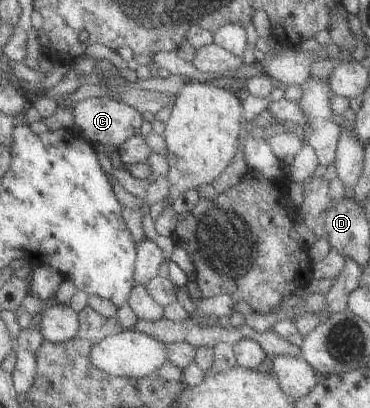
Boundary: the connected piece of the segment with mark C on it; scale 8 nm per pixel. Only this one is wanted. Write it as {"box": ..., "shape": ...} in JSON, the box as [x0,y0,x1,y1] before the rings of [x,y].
{"box":[71,97,143,155],"shape":[[[90,97],[78,101],[71,113],[75,129],[92,145],[97,144],[106,155],[111,154],[112,150],[118,150],[121,142],[127,138],[138,135],[139,126],[143,121],[141,114],[134,108],[107,97]]]}

